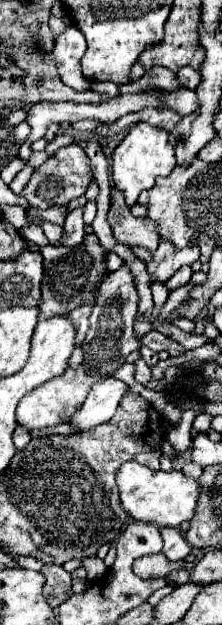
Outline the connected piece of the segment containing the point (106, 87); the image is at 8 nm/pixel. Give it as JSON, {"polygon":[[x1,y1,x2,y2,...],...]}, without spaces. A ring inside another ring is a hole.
{"polygon":[[111,81,92,82,90,89,92,91,96,91,97,93,104,93,112,98,119,95,118,85]]}

